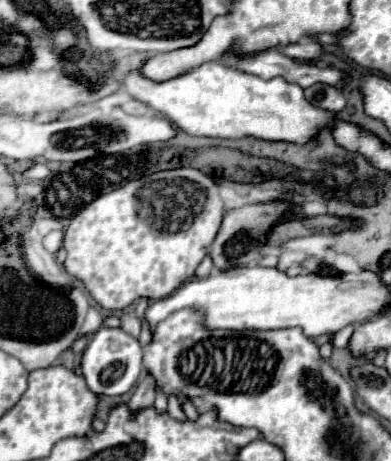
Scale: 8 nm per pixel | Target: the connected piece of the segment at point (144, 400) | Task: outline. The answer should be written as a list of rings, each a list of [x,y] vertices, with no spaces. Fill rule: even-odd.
[[[149,373],[137,385],[137,389],[135,389],[129,405],[131,405],[131,411],[139,411],[143,407],[149,407],[153,401],[155,401],[155,381],[153,381],[153,375]]]

